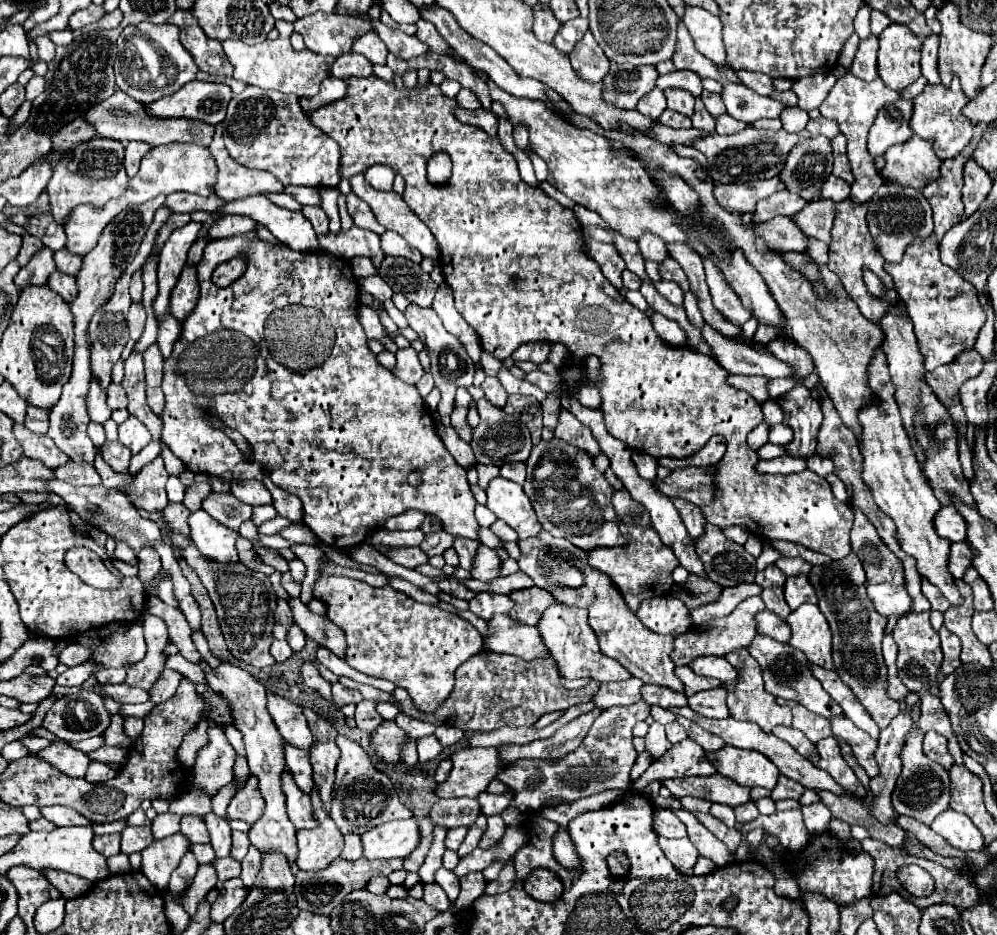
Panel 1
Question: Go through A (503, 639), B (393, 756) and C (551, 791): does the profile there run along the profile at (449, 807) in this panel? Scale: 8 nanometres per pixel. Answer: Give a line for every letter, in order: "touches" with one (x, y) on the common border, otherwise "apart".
A: apart
B: apart
C: apart

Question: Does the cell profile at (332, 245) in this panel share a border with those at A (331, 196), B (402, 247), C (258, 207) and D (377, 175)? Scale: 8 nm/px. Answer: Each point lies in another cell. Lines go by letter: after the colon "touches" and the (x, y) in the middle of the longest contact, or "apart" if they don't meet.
A: touches (335, 233)
B: touches (380, 245)
C: touches (318, 241)
D: apart

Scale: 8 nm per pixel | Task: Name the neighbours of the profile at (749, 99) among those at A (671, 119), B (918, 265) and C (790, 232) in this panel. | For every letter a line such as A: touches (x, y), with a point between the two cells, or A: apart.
A: apart
B: apart
C: apart

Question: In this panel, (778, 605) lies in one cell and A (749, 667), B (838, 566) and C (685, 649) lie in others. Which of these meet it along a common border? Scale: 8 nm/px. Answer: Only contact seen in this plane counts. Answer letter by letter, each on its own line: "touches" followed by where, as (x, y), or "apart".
A: apart
B: apart
C: touches (762, 601)

